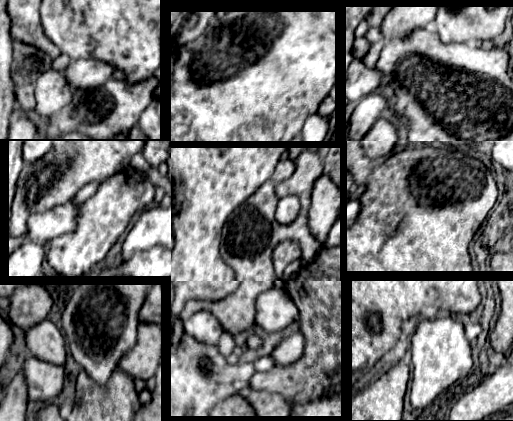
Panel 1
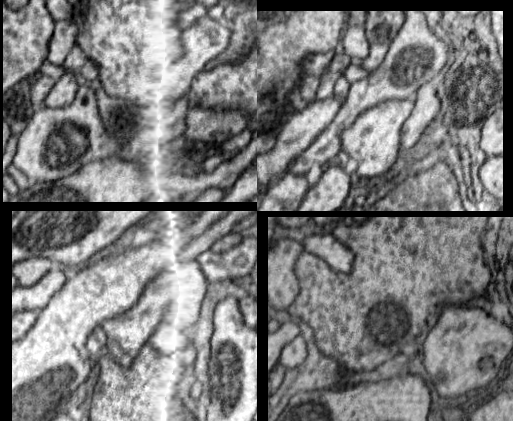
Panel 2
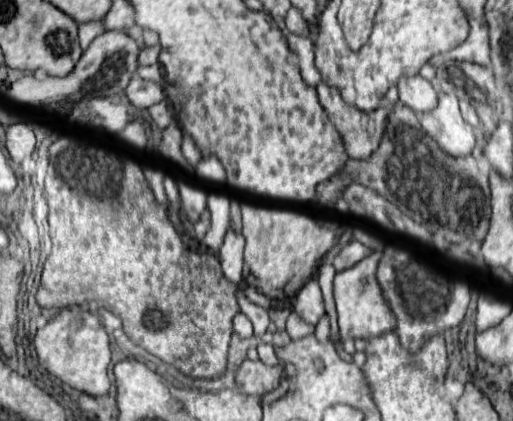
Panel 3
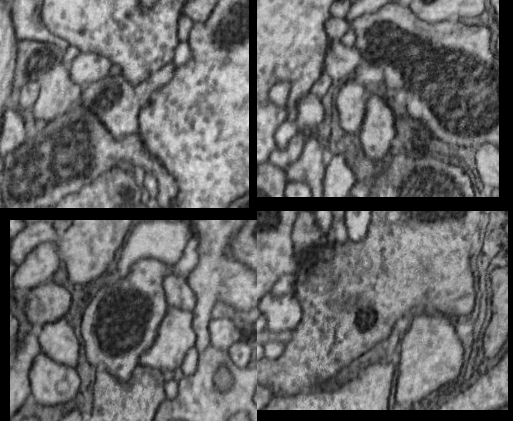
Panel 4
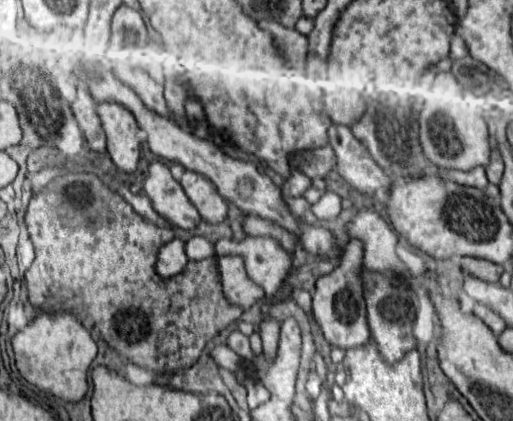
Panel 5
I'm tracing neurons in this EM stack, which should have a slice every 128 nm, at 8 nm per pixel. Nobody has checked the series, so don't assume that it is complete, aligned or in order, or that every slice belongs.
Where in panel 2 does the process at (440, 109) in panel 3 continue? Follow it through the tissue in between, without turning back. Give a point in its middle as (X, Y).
(57, 142)

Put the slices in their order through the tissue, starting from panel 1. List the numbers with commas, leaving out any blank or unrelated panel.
1, 4, 3, 5, 2

